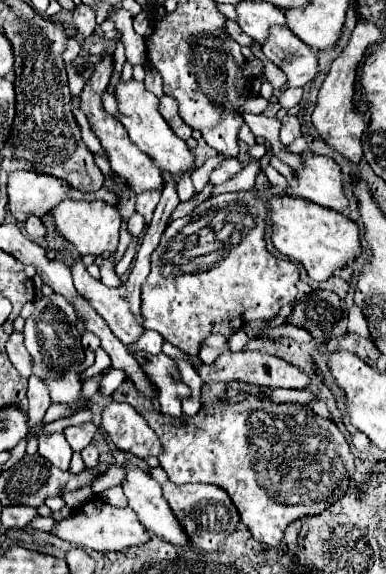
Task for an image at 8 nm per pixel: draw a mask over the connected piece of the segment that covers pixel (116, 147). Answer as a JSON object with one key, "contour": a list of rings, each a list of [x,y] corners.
{"contour":[[[106,57],[102,61],[96,63],[96,71],[94,75],[86,81],[86,87],[82,91],[82,111],[84,115],[88,117],[88,123],[90,127],[94,129],[94,133],[98,135],[98,139],[102,141],[104,149],[108,151],[108,159],[110,159],[110,165],[112,165],[112,171],[116,175],[120,175],[122,179],[126,179],[126,183],[134,189],[134,193],[144,193],[144,191],[162,191],[164,189],[164,177],[162,177],[162,171],[152,163],[152,159],[140,151],[126,135],[126,129],[124,125],[112,117],[110,113],[104,111],[102,107],[102,93],[106,91],[106,85],[110,81],[110,75],[112,75],[112,57]]]}

